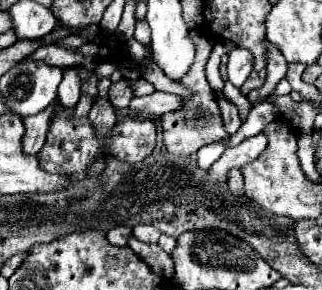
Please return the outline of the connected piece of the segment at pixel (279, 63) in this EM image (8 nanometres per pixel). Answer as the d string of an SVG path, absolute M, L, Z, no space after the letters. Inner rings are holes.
M266 44L268 46L268 66L266 66L266 70L268 70L268 76L266 76L266 82L264 82L264 86L262 88L258 88L258 90L252 90L250 94L248 94L248 100L252 100L252 102L256 102L256 100L264 100L264 98L268 98L272 92L274 92L274 88L276 88L276 84L286 76L286 72L288 72L288 62L282 58L282 52L274 46L274 44Z

